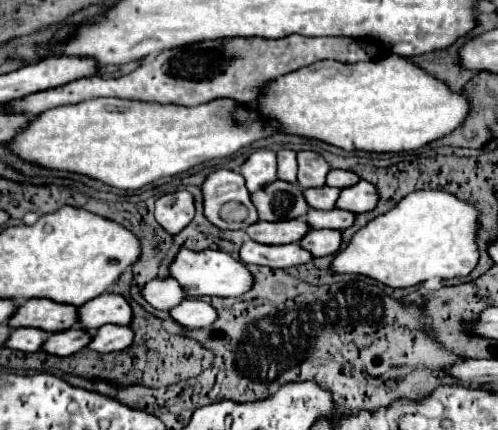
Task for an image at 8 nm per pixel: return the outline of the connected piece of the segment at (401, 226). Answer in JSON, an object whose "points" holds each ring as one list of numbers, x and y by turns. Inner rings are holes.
{"points":[[441,190,411,192,409,196,405,196,405,200,401,200,395,208,391,208,385,216,377,216,365,228,357,230,353,234,351,242,347,244,347,248,337,252,329,270,333,274,361,274,361,276,373,278,385,286,391,286,391,288,409,288,409,286,421,284,429,278,449,280,455,276,467,276,479,262,477,244,475,244,475,232,479,230,477,216,479,214,473,204,461,202,459,198,455,198,447,192,441,192]]}

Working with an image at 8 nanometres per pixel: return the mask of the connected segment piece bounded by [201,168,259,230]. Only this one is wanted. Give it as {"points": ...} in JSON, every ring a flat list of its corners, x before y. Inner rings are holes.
{"points":[[213,170,211,174,205,176,205,182,201,184,201,192,203,192,203,214,207,220,211,220,211,224,215,224,221,230,245,230,247,226,255,224,257,218,257,210,251,204,251,194,245,188,245,180,239,172,233,170],[229,200,237,200,241,204,247,206,249,216,235,224,235,222,223,222,219,218,219,208,229,202]]}

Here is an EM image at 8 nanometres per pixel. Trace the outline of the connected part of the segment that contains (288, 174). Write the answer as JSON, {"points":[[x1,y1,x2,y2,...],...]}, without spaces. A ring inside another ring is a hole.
{"points":[[293,150,277,152,277,178,289,184,297,182,297,154]]}

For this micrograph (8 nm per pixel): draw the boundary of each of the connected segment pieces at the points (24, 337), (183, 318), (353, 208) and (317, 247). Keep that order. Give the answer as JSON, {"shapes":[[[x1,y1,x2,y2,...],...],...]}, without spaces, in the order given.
{"shapes":[[[15,328,9,330,9,338,3,346,19,352,37,352,49,334,35,328]],[[185,298,177,308,169,310,169,316,183,328,205,328,217,320,215,308,199,298]],[[361,180,359,184,341,190,341,196,337,200,337,208,353,212,353,214,361,214,361,212,373,210,377,206,377,200,379,200,377,188,365,180]],[[309,230,299,244,301,248,309,250,315,258,329,256,339,250,341,232,339,230]]]}

